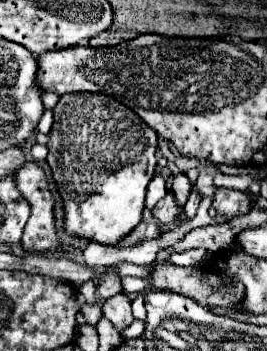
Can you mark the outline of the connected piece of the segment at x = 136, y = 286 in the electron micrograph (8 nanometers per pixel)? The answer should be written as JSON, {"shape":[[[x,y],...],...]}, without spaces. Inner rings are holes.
{"shape":[[[123,278],[121,282],[123,282],[123,290],[127,294],[139,294],[149,288],[149,280],[141,280],[141,278]]]}

